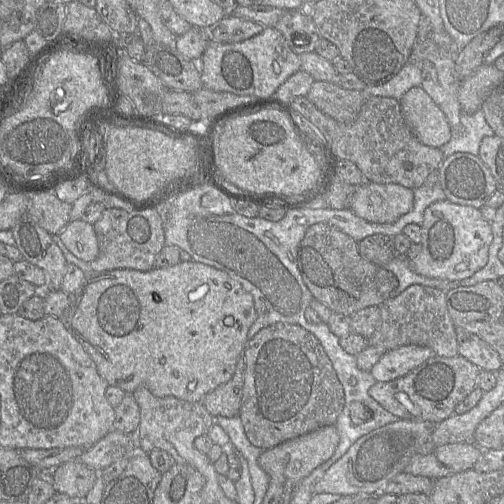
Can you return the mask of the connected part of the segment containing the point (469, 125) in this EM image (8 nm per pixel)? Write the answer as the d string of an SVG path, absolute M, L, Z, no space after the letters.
M482 109L473 114L466 114L461 110L460 123L463 127L463 133L456 133L455 129L451 128L451 139L439 148L443 153L441 165L449 156L459 152L478 156L482 139L495 135L487 123Z

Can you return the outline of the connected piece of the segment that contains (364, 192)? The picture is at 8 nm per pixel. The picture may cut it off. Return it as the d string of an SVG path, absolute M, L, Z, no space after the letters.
M365 182L355 192L350 210L372 223L393 223L410 212L414 190L394 183Z

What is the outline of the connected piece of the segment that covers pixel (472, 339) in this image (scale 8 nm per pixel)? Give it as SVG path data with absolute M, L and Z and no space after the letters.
M456 327L458 355L475 364L481 370L499 371L503 365L499 354L477 335Z

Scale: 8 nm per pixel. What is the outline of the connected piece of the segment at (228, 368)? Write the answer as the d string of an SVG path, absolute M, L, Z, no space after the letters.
M194 260L180 261L171 267L154 267L149 271L134 269L115 269L106 272L90 271L85 274L85 279L78 291L70 296L71 306L61 319L66 329L91 356L98 373L109 385L119 387L128 394L132 394L137 388L144 386L156 397L172 396L191 403L201 402L206 394L224 385L232 378L236 364L249 340L248 331L257 318L252 295L245 291L237 281L222 270Z

